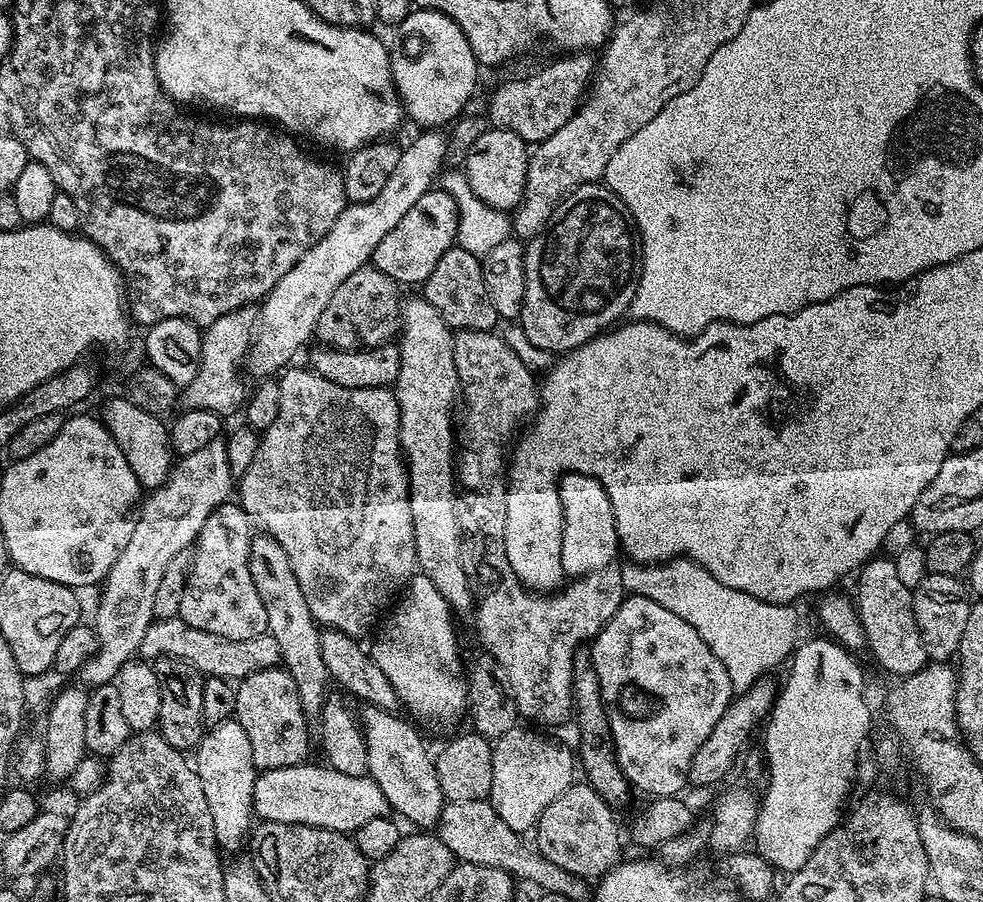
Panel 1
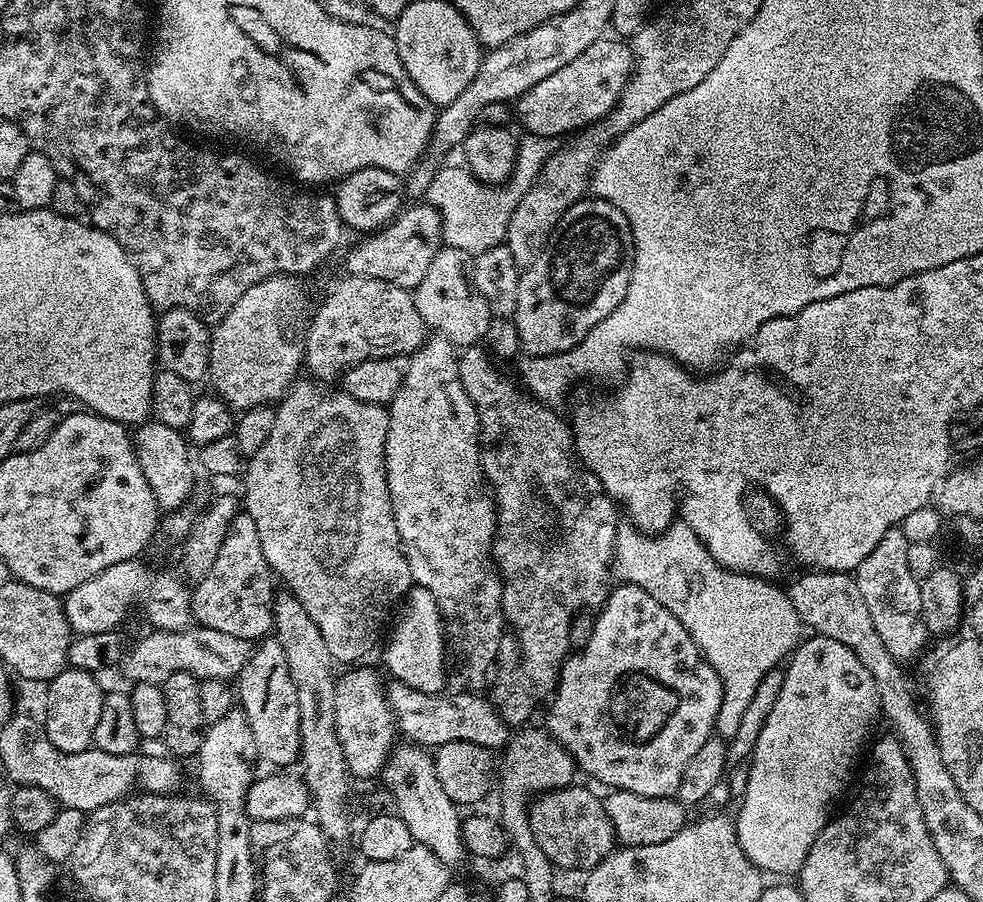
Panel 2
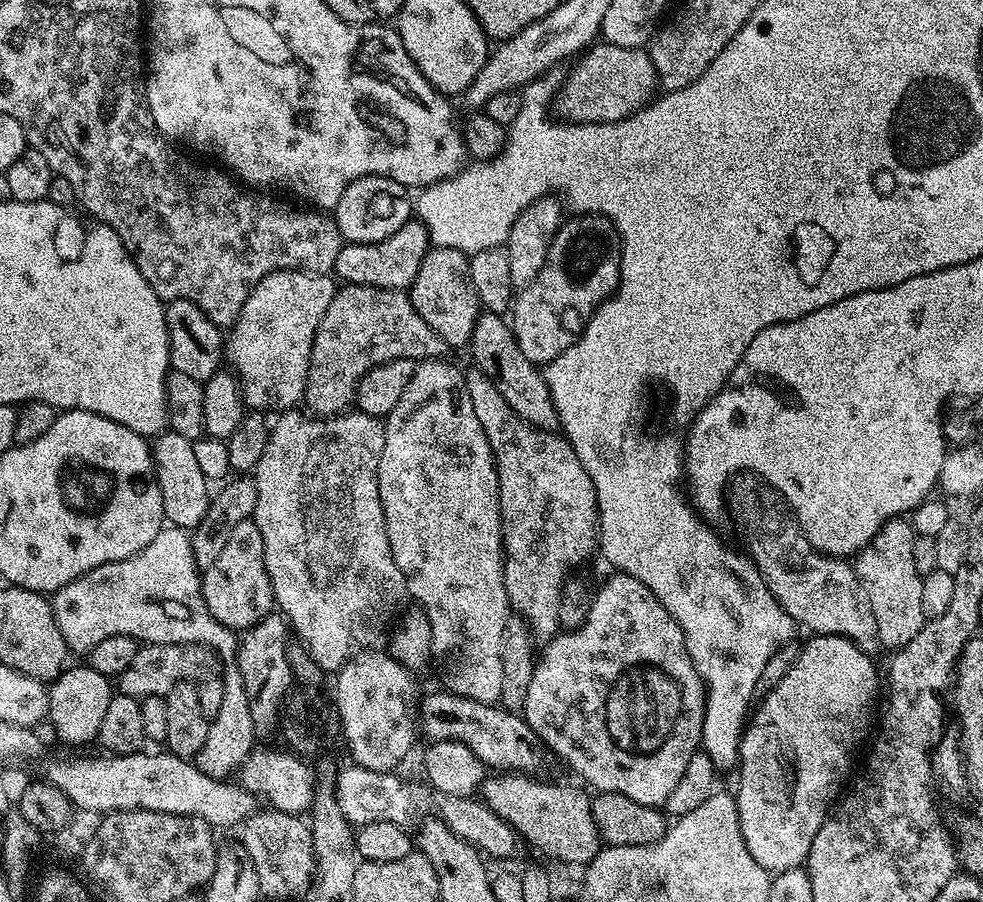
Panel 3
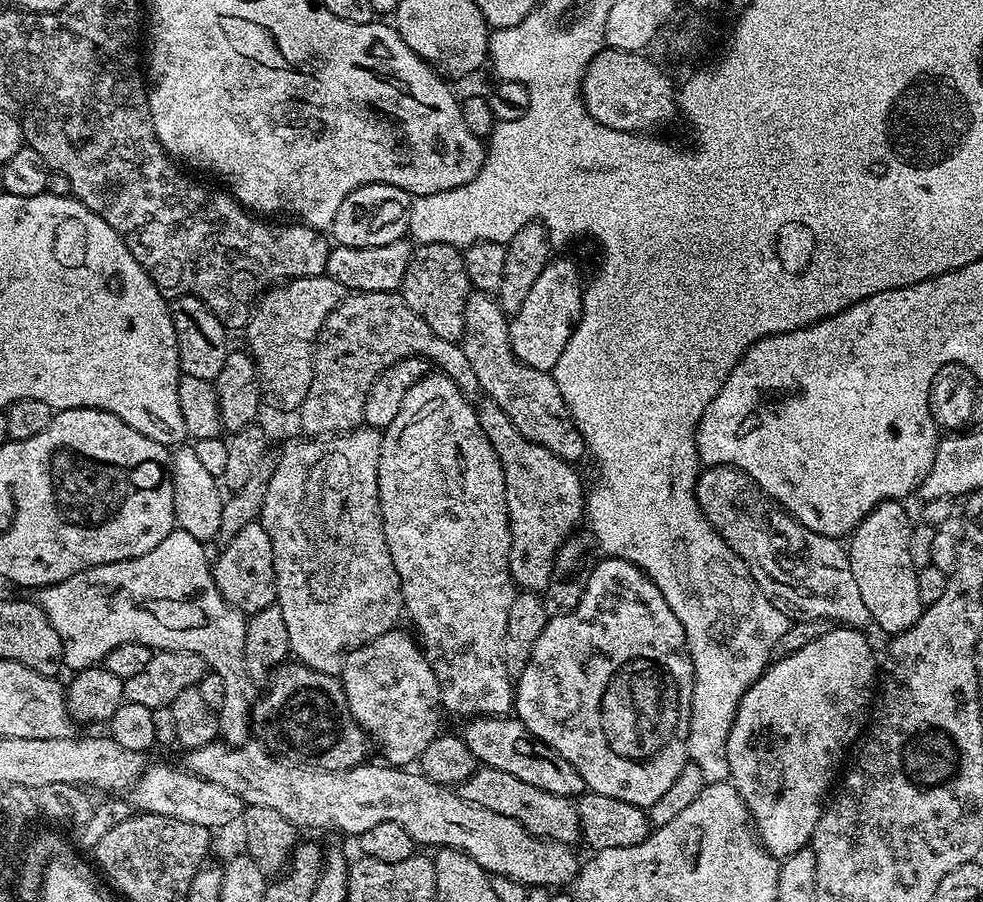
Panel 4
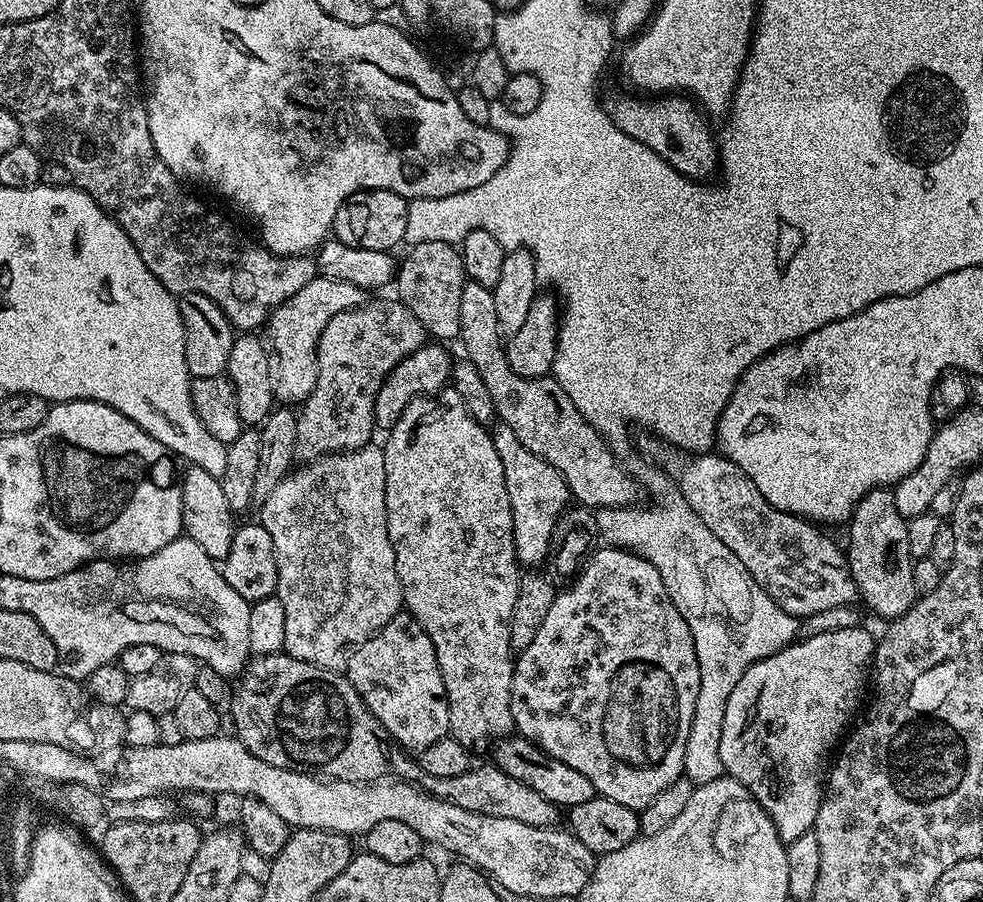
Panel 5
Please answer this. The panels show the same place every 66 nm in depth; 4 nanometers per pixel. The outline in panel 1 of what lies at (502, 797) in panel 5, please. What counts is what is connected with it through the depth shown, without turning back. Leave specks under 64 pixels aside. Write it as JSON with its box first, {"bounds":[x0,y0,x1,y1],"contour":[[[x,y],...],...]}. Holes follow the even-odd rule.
{"bounds":[534,782,621,882],"contour":[[[586,782],[573,783],[560,797],[543,810],[541,818],[534,829],[535,847],[539,848],[554,866],[562,866],[572,876],[578,876],[585,882],[599,881],[611,868],[621,863],[620,856],[620,824],[616,821],[613,805],[606,803]]]}

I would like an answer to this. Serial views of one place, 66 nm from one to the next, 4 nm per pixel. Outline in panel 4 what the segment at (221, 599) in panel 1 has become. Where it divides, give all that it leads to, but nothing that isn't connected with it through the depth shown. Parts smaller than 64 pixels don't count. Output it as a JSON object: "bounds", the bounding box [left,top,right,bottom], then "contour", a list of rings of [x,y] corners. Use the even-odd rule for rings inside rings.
{"bounds":[212,522,276,614],"contour":[[[259,522],[242,526],[238,534],[219,549],[220,557],[212,564],[212,577],[222,598],[245,614],[266,610],[276,603],[276,575],[274,574],[274,550],[270,546],[270,534]]]}

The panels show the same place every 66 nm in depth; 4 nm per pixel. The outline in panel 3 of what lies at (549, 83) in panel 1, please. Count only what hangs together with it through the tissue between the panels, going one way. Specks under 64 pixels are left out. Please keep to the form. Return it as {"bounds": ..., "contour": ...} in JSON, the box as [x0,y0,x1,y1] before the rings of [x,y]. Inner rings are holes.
{"bounds":[554,42,657,124],"contour":[[[596,42],[576,62],[568,77],[563,77],[554,100],[556,112],[560,115],[557,117],[565,121],[574,124],[617,124],[645,107],[653,99],[652,91],[657,91],[654,62],[643,47],[627,48]]]}

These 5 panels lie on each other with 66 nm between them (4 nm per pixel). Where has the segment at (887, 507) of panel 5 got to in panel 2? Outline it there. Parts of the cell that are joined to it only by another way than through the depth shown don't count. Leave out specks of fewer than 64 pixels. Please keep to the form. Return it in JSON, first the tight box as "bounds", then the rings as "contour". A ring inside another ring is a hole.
{"bounds":[854,526,930,662],"contour":[[[898,526],[891,528],[882,542],[878,542],[878,546],[874,546],[874,550],[862,558],[854,573],[856,585],[866,600],[866,610],[870,612],[878,638],[882,638],[886,650],[899,662],[914,659],[923,650],[924,639],[930,636],[920,617],[920,581],[912,577],[910,566],[906,563],[908,545],[906,534],[902,534]]]}

